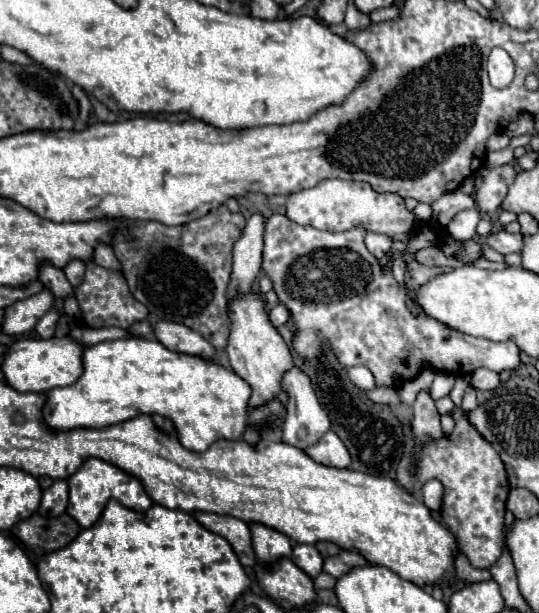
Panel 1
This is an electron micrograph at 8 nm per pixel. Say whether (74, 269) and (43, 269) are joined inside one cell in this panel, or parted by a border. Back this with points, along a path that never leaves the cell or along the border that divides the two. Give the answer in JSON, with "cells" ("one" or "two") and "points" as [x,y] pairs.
{"cells":"two","points":[[62,269],[64,271],[64,274],[66,275],[66,278],[68,279],[68,282],[70,282],[70,284],[75,289]]}

